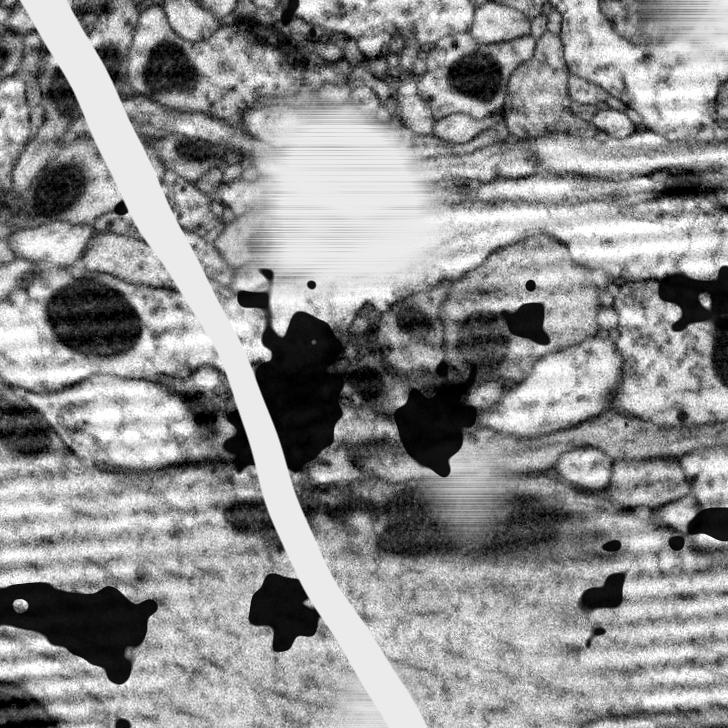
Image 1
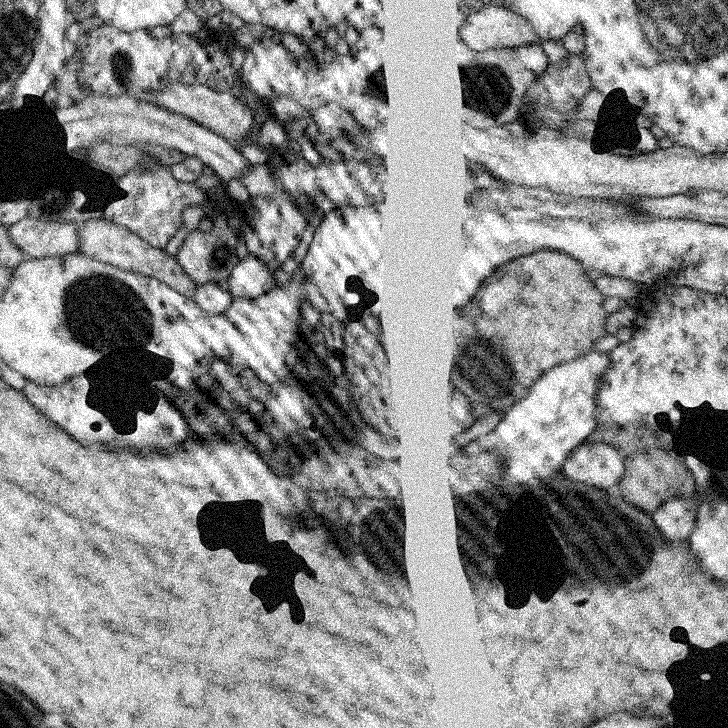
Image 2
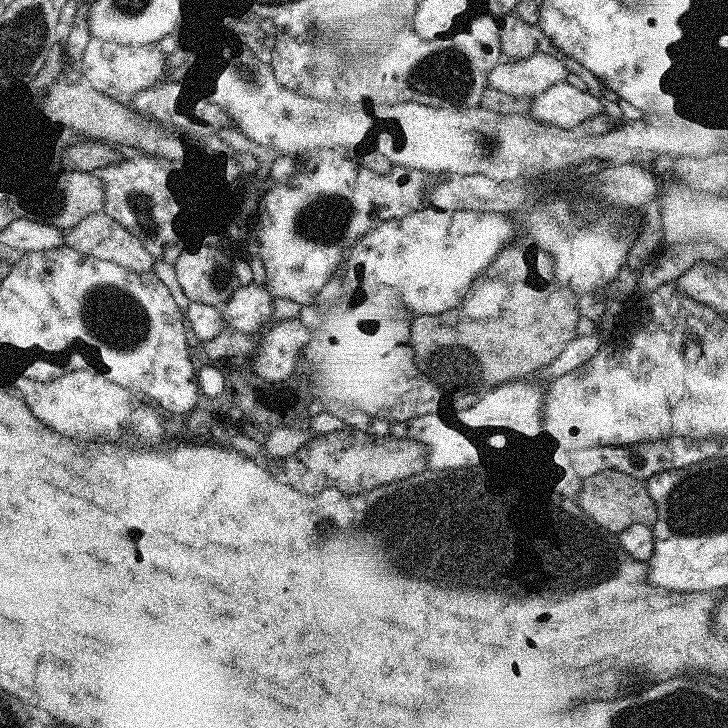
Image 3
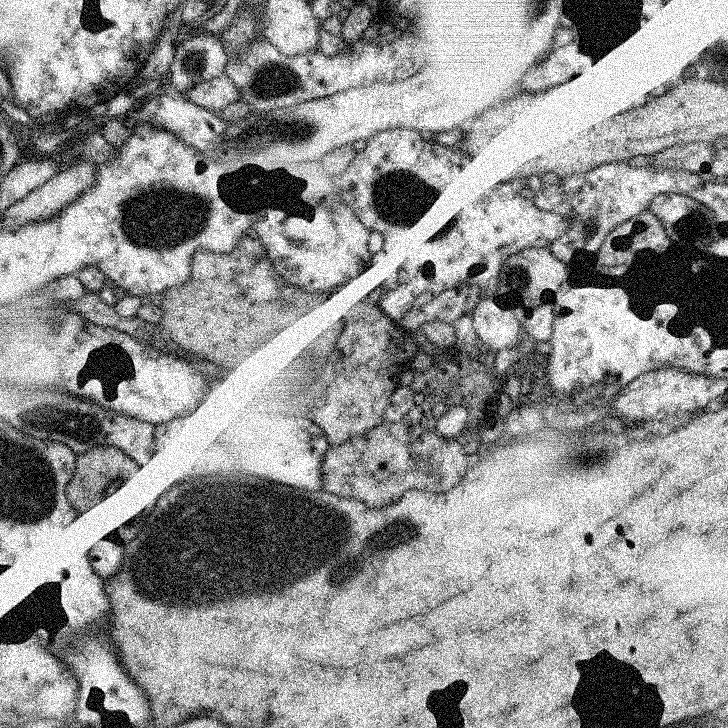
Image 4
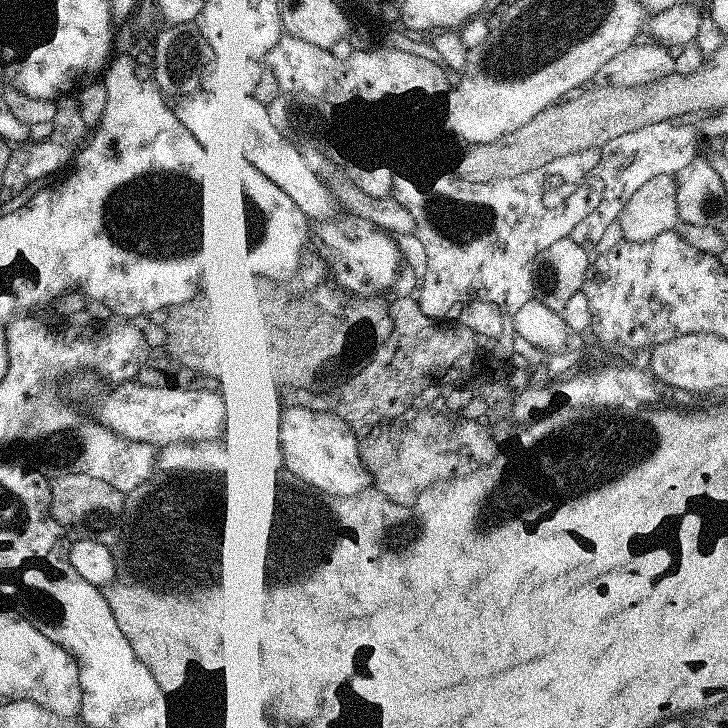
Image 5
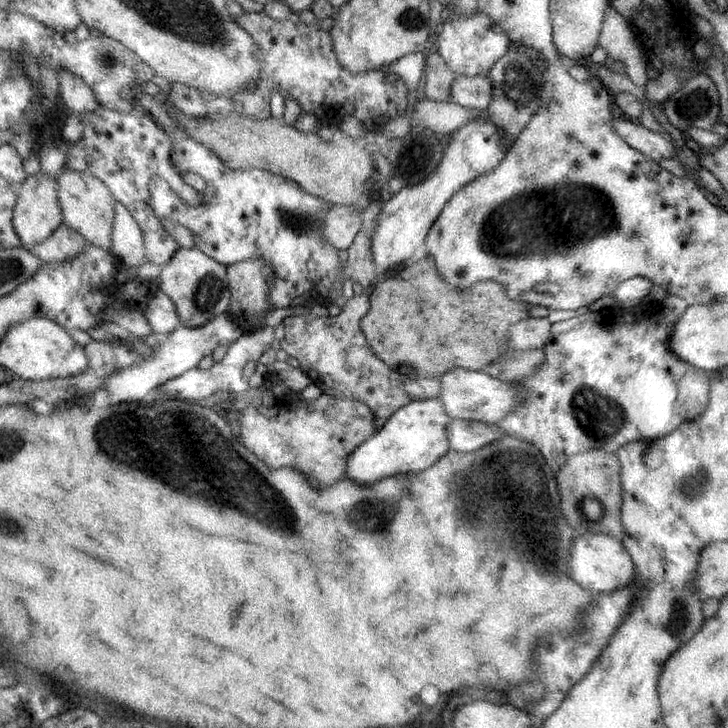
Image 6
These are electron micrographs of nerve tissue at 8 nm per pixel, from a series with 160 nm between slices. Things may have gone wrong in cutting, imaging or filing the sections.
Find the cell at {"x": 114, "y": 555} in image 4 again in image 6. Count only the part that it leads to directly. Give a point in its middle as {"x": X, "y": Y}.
{"x": 602, "y": 563}

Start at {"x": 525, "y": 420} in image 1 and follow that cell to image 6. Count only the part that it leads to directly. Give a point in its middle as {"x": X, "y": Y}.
{"x": 414, "y": 438}

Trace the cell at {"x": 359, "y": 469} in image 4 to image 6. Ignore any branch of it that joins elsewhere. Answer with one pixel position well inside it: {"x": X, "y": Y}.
{"x": 317, "y": 435}

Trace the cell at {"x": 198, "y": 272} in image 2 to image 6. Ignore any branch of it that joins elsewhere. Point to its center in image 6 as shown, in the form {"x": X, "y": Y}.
{"x": 198, "y": 286}

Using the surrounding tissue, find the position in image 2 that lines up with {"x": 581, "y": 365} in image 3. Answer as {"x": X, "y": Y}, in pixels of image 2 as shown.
{"x": 604, "y": 355}

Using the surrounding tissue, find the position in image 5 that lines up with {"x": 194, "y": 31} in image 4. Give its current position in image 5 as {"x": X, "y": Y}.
{"x": 179, "y": 10}

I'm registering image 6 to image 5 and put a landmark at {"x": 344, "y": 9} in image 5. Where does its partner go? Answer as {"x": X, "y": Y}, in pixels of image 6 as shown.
{"x": 383, "y": 16}

